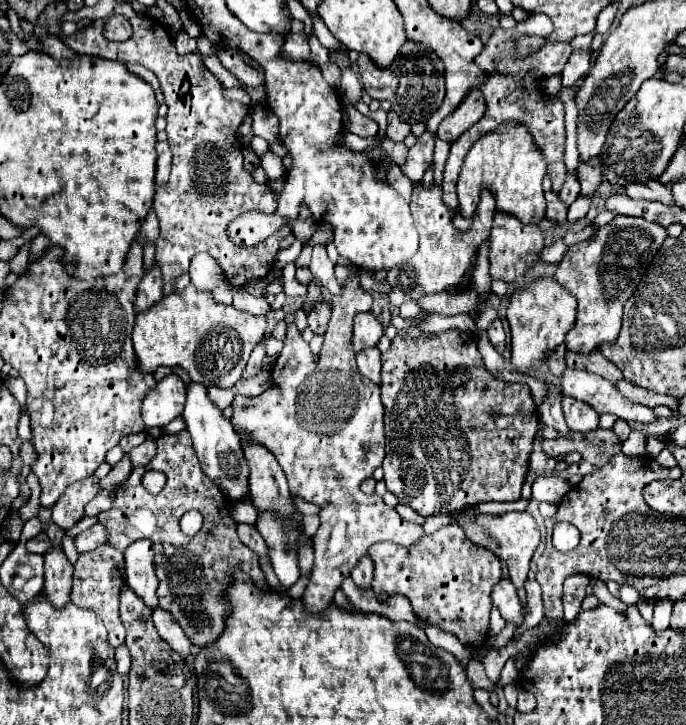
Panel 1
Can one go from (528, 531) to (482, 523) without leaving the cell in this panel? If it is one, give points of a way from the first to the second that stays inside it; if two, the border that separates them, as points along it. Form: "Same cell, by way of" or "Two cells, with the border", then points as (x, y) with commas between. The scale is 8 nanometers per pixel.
Same cell, by way of (506, 529)

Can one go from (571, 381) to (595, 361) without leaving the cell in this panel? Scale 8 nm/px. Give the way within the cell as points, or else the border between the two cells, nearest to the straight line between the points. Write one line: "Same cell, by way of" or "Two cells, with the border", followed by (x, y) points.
Two cells, with the border (567, 367), (578, 370), (587, 370), (593, 372), (594, 374), (599, 374), (602, 378), (608, 379), (610, 382), (615, 383)

